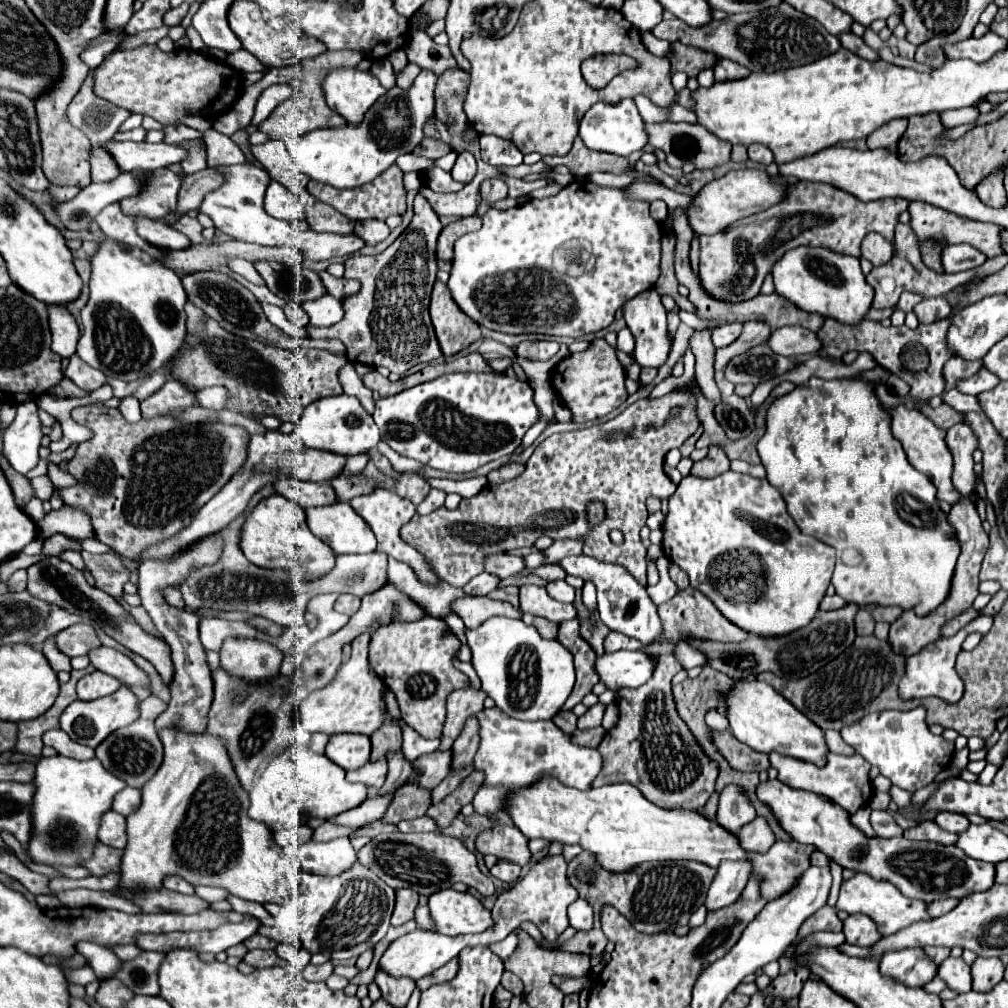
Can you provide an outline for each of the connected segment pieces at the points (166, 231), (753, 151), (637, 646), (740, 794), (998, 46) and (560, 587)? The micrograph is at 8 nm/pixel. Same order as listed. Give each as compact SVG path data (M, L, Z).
M139 216L137 218L137 232L143 240L147 240L149 244L161 248L161 250L185 250L185 248L191 248L191 240L171 228L169 224L163 224L163 222L157 222L157 220L151 220L151 218L143 218Z
M753 144L753 146L749 146L749 158L753 162L759 162L759 164L767 166L767 164L773 162L773 152L763 144Z
M609 632L609 636L605 638L605 654L613 654L619 650L641 650L643 644L625 636L625 634L617 634L617 632Z
M737 784L725 786L719 798L717 822L729 832L739 832L739 828L749 824L753 816L755 816L755 808L753 802L749 800L749 794Z
M987 32L983 38L969 38L965 42L957 42L957 44L947 44L945 52L947 58L957 60L957 58L969 58L973 62L985 62L991 60L997 52L1003 52L1007 48L1007 40Z
M565 580L549 582L546 590L552 598L563 603L573 603L575 599L575 589L568 585Z

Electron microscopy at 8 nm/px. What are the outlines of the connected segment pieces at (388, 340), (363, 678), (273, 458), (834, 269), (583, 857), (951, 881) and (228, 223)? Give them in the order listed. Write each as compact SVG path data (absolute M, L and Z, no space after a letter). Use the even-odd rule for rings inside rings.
M421 192L415 196L415 216L407 230L381 254L349 256L345 262L345 278L361 280L361 292L343 300L343 318L327 328L307 326L311 338L337 338L347 348L349 362L367 366L387 366L403 376L421 362L439 358L441 346L435 338L429 318L429 298L437 274L435 244L441 232L439 216Z
M367 634L357 636L351 642L351 658L341 664L337 670L337 676L333 678L333 684L327 684L325 688L311 692L297 708L297 720L299 724L309 732L325 732L325 734L339 734L339 732L357 732L357 734L373 734L377 728L383 726L387 718L393 722L399 722L391 716L387 702L385 702L385 684L371 674L369 660L367 660Z
M269 430L267 434L257 434L251 438L249 448L247 448L247 460L241 468L241 472L235 474L235 478L229 480L229 484L225 484L225 488L221 492L217 492L217 496L213 496L199 512L197 516L193 516L193 522L189 524L189 528L185 528L181 534L173 536L171 540L165 540L159 546L153 546L149 550L145 550L137 562L145 560L145 558L171 558L173 554L177 554L181 548L191 546L193 542L215 534L219 530L223 530L231 520L235 520L237 516L241 516L251 500L251 496L261 490L263 486L277 482L279 478L287 478L287 476L295 476L299 480L311 480L311 482L331 482L333 476L339 476L339 472L345 468L347 456L335 454L335 452L325 452L325 450L315 450L315 448L305 448L303 444L297 446L297 436L291 434L291 442L287 438L287 434L281 434L277 430Z
M799 246L789 250L773 266L775 292L785 296L797 308L807 312L817 312L823 318L833 318L841 324L859 324L865 320L865 314L873 304L873 288L865 282L865 276L859 266L859 258L837 254L823 248L805 248Z
M581 852L569 862L567 878L573 888L577 888L579 898L587 900L595 910L595 928L591 932L577 932L569 942L559 946L559 950L581 952L587 956L597 956L604 951L607 939L599 928L599 906L615 906L635 930L643 934L673 932L677 926L687 926L691 914L705 904L707 890L713 882L715 868L709 868L699 862L653 862L641 864L629 874L611 874L603 868L597 868L593 854Z
M767 780L759 784L757 796L773 808L775 816L791 838L799 840L801 844L815 846L841 868L875 876L875 880L889 880L907 898L925 900L929 904L941 898L963 898L973 892L985 892L995 884L993 864L973 860L971 856L965 856L965 852L961 852L957 846L925 840L913 842L903 836L889 840L879 836L867 838L859 828L851 824L851 814L813 792L801 792L797 788L789 788L779 780Z
M237 164L237 166L221 166L227 180L217 190L209 192L201 204L201 210L215 222L215 228L225 232L227 236L243 242L255 242L263 246L283 246L289 240L291 224L271 218L263 208L265 190L271 182L269 174L255 164Z

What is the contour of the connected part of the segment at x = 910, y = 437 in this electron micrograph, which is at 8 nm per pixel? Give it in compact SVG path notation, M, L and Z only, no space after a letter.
M905 406L891 410L891 430L893 430L893 436L903 444L911 466L915 470L919 470L921 474L925 474L933 482L933 486L937 488L937 498L949 502L951 506L957 504L957 500L961 500L961 494L957 490L953 490L953 480L951 480L953 456L951 456L951 452L947 450L947 444L945 444L945 430L937 428L921 412L907 410Z

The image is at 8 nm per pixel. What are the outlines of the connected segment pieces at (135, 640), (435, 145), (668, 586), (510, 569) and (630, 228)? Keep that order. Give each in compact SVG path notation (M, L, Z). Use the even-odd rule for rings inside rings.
M49 558L43 562L37 562L33 566L27 568L29 580L27 580L27 592L31 596L37 596L39 600L49 600L49 604L57 604L59 608L65 608L67 612L79 614L81 618L101 626L109 636L113 636L117 642L121 642L123 646L127 646L129 650L133 650L135 654L147 658L157 672L163 676L163 680L169 684L173 678L173 664L171 664L171 650L167 646L167 642L163 642L161 638L149 636L147 632L141 632L141 628L137 626L137 622L133 620L133 616L107 592L91 586L83 572L73 568L69 562L63 562L61 558Z
M433 138L421 140L419 148L413 150L413 154L417 154L417 156L433 158L433 160L435 160L435 158L441 158L441 156L445 156L445 154L449 154L449 152L451 152L451 146L449 146L449 144L437 142L437 140L433 140Z
M665 556L657 558L657 568L659 568L659 576L661 578L659 578L659 582L655 586L649 586L647 588L647 592L649 592L649 596L653 598L655 604L663 604L663 602L671 600L675 596L675 592L677 592L675 582L669 578L667 566L669 566L669 560Z
M493 554L485 558L485 572L495 574L497 578L509 578L513 574L519 574L525 568L525 558L515 554Z
M575 180L557 196L529 200L509 210L491 208L477 232L455 242L449 290L457 306L477 324L505 334L551 334L581 338L615 320L615 312L659 278L661 230L649 216L649 202L629 200L621 188L601 188Z

